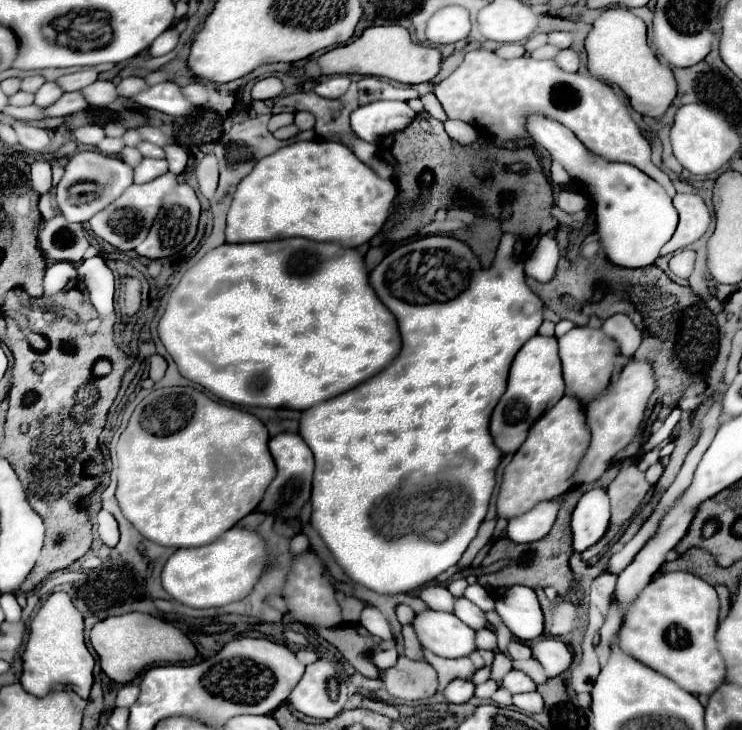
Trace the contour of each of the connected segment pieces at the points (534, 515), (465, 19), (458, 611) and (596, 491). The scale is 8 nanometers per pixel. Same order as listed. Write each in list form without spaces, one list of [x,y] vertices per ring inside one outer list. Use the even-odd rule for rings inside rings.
[[[548,501],[548,503],[540,503],[536,509],[532,509],[532,513],[518,517],[518,541],[516,543],[532,543],[532,541],[540,541],[542,537],[546,537],[556,521],[558,509],[560,509],[558,501]]]
[[[444,7],[428,21],[426,37],[434,45],[456,43],[470,33],[470,13],[464,7]]]
[[[458,597],[458,599],[456,599],[454,615],[456,615],[458,619],[462,619],[466,625],[470,625],[474,631],[480,631],[480,629],[488,627],[486,613],[484,613],[480,607],[476,607],[472,601],[464,599],[464,597]]]
[[[600,487],[590,489],[578,501],[572,513],[572,535],[574,535],[574,551],[582,553],[592,543],[598,543],[608,531],[610,521],[610,501],[608,493]]]

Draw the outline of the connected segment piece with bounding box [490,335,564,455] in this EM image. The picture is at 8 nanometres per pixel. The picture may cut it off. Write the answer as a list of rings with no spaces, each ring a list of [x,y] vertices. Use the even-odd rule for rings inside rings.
[[[534,335],[514,357],[508,377],[508,389],[496,405],[490,421],[490,433],[494,445],[504,453],[516,453],[524,443],[530,425],[552,405],[556,405],[564,395],[564,381],[560,377],[560,357],[558,357],[558,339]]]

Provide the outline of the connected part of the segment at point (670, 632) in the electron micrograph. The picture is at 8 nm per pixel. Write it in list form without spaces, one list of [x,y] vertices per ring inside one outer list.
[[[686,571],[656,575],[628,609],[620,629],[620,647],[670,677],[684,691],[700,695],[714,693],[726,675],[724,657],[716,645],[720,601],[716,589]]]

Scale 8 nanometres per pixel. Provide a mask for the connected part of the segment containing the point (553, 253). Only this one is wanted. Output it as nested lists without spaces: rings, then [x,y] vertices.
[[[542,237],[540,243],[536,245],[532,257],[524,263],[524,271],[528,277],[546,283],[554,277],[558,259],[560,259],[560,247],[558,247],[556,239]]]

